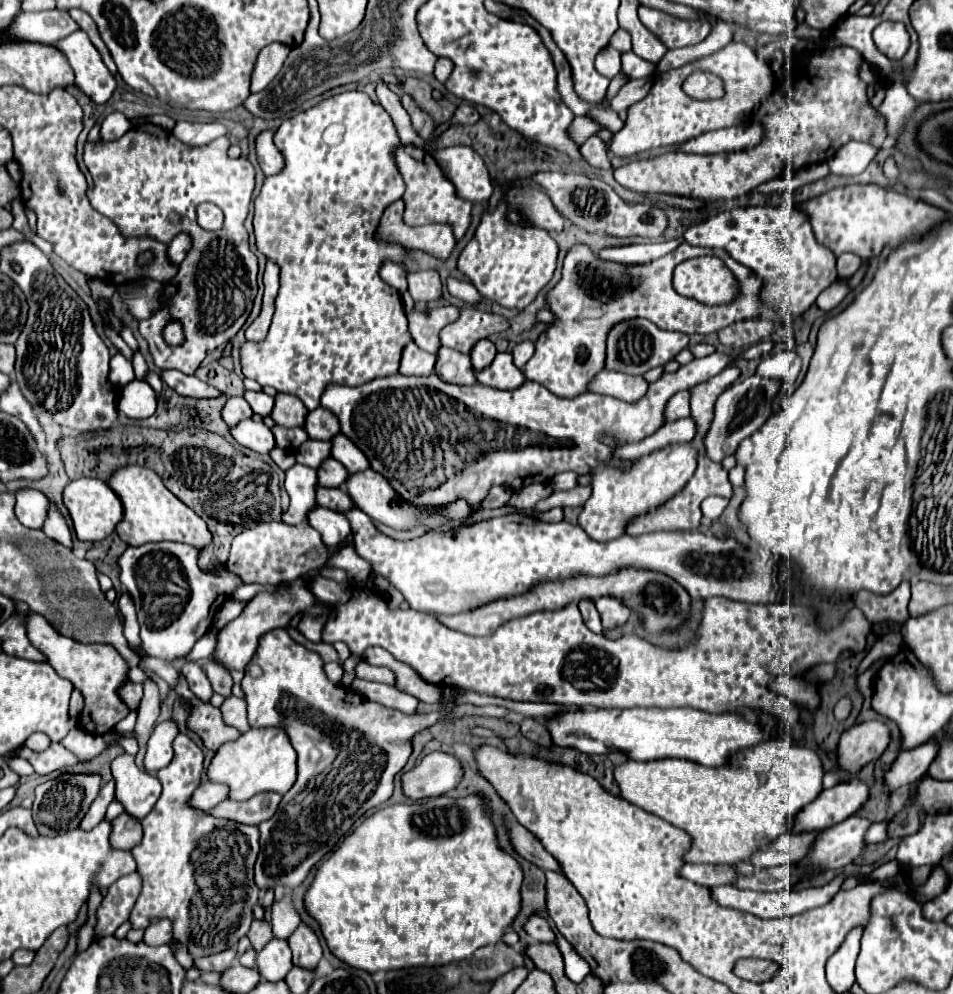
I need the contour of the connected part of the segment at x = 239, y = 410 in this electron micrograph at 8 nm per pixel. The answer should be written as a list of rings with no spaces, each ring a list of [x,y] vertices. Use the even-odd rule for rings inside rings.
[[[228,398],[224,410],[222,410],[222,418],[228,426],[236,426],[236,422],[242,422],[244,418],[252,418],[252,408],[248,406],[248,402],[244,398]]]

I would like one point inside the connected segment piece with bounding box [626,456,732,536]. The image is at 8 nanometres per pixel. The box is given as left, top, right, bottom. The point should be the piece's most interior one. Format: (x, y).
(683, 512)

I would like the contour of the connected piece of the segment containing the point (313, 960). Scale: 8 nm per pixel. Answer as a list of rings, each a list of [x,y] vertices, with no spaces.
[[[300,922],[300,926],[290,934],[288,944],[292,950],[294,964],[308,968],[308,970],[316,968],[316,964],[322,958],[322,946],[320,946],[316,932],[308,924]]]

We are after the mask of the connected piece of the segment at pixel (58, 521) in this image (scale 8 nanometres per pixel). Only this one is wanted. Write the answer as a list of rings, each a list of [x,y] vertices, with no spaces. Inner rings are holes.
[[[48,500],[48,514],[46,514],[46,520],[44,520],[44,534],[50,536],[52,540],[72,548],[72,540],[70,540],[70,530],[68,530],[68,524],[64,520],[64,516],[60,514],[60,510],[56,508],[56,504],[52,500]]]

